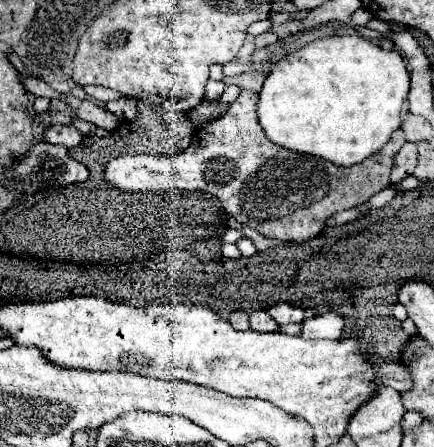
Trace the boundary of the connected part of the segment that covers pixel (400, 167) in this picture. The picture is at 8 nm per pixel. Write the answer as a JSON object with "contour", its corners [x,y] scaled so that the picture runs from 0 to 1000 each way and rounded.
{"contour":[[[959,320],[926,324],[926,333],[908,351],[908,369],[903,369],[903,387],[899,387],[903,409],[922,409],[931,396],[940,396],[954,383],[954,374],[959,374],[959,347],[963,347]]]}

